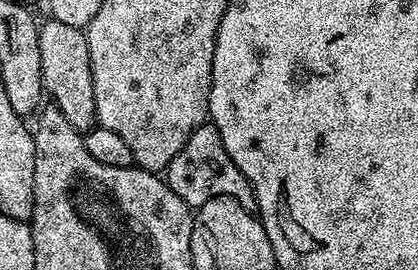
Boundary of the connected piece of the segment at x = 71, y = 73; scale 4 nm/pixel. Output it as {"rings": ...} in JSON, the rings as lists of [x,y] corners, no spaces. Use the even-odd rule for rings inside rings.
{"rings":[[[48,19],[40,25],[38,51],[42,51],[42,79],[51,104],[70,119],[75,129],[87,131],[97,124],[94,103],[94,75],[90,67],[90,47],[84,29]]]}

